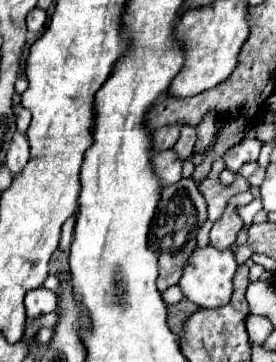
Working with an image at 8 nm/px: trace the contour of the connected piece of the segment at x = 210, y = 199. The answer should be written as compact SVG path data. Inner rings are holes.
M220 157L213 162L209 177L199 185L199 191L207 199L207 207L209 207L207 217L209 217L209 221L217 221L223 215L223 211L227 207L227 201L233 195L243 193L243 191L251 191L249 181L241 175L235 177L233 185L221 185L218 176L223 168L225 168L225 163L223 157Z

